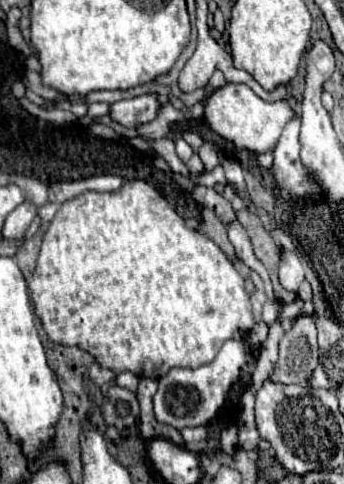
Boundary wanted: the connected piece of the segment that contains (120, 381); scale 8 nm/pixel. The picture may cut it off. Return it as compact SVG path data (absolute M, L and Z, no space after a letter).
M122 371L122 373L116 375L116 385L126 387L126 389L130 389L130 391L136 391L136 387L138 387L138 377L136 377L134 373Z

